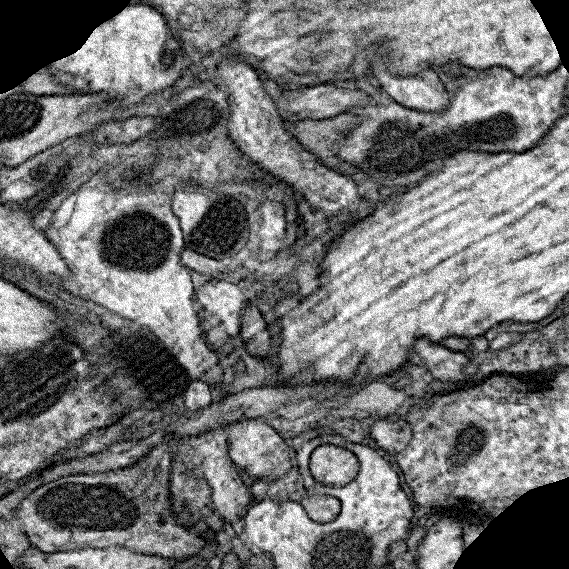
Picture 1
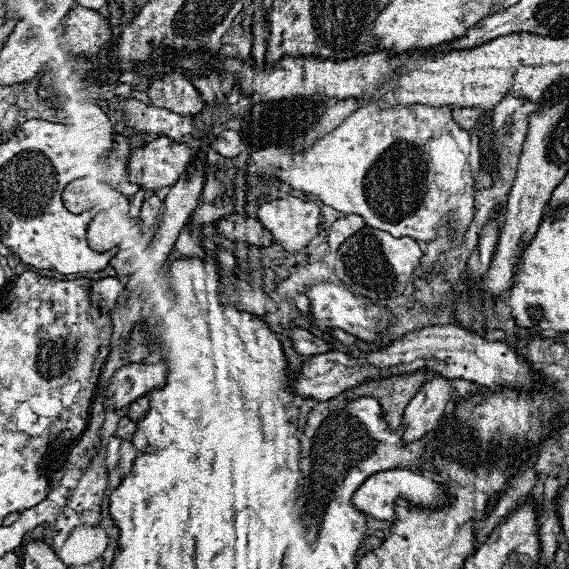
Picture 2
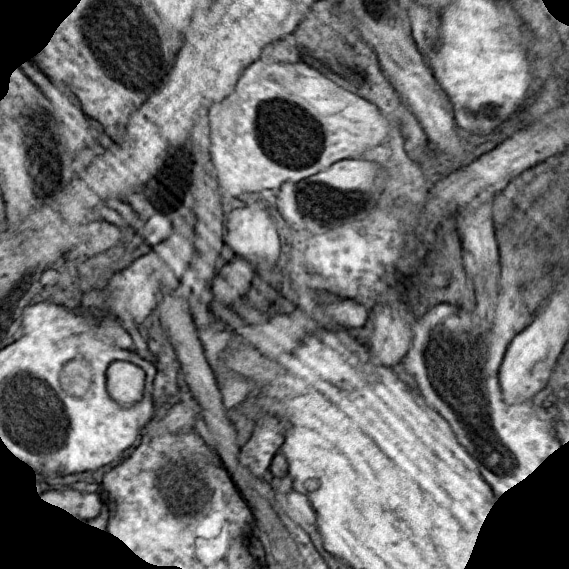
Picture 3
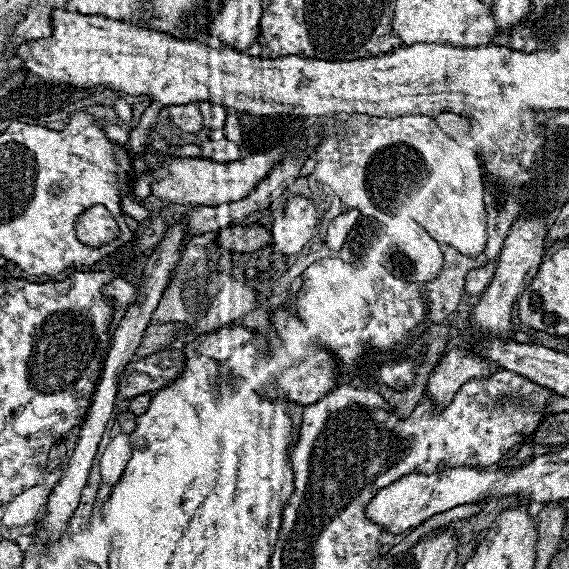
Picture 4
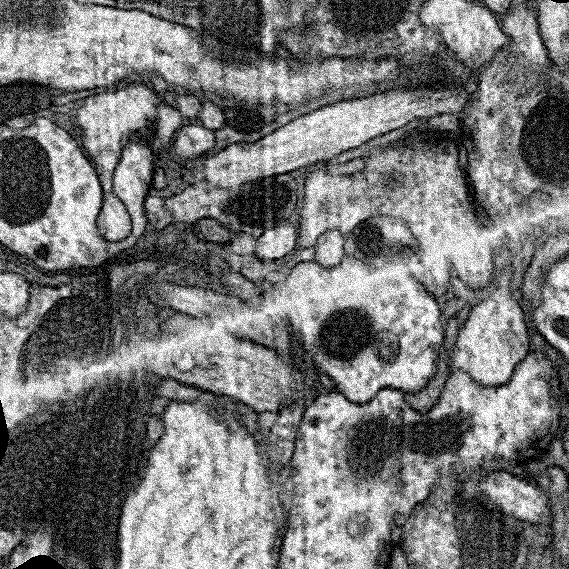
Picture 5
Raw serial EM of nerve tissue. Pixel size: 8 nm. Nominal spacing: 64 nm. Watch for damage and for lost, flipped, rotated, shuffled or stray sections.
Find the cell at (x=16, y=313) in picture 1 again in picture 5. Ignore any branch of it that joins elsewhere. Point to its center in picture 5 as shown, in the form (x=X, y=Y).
(x=472, y=35)

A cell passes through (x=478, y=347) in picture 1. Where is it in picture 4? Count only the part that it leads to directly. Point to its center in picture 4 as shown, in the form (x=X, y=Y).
(x=129, y=423)

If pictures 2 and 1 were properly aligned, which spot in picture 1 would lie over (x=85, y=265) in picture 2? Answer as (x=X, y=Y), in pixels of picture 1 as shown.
(x=375, y=462)

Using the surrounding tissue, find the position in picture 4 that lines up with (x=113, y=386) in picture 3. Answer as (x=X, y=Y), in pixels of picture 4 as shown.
(x=82, y=221)

